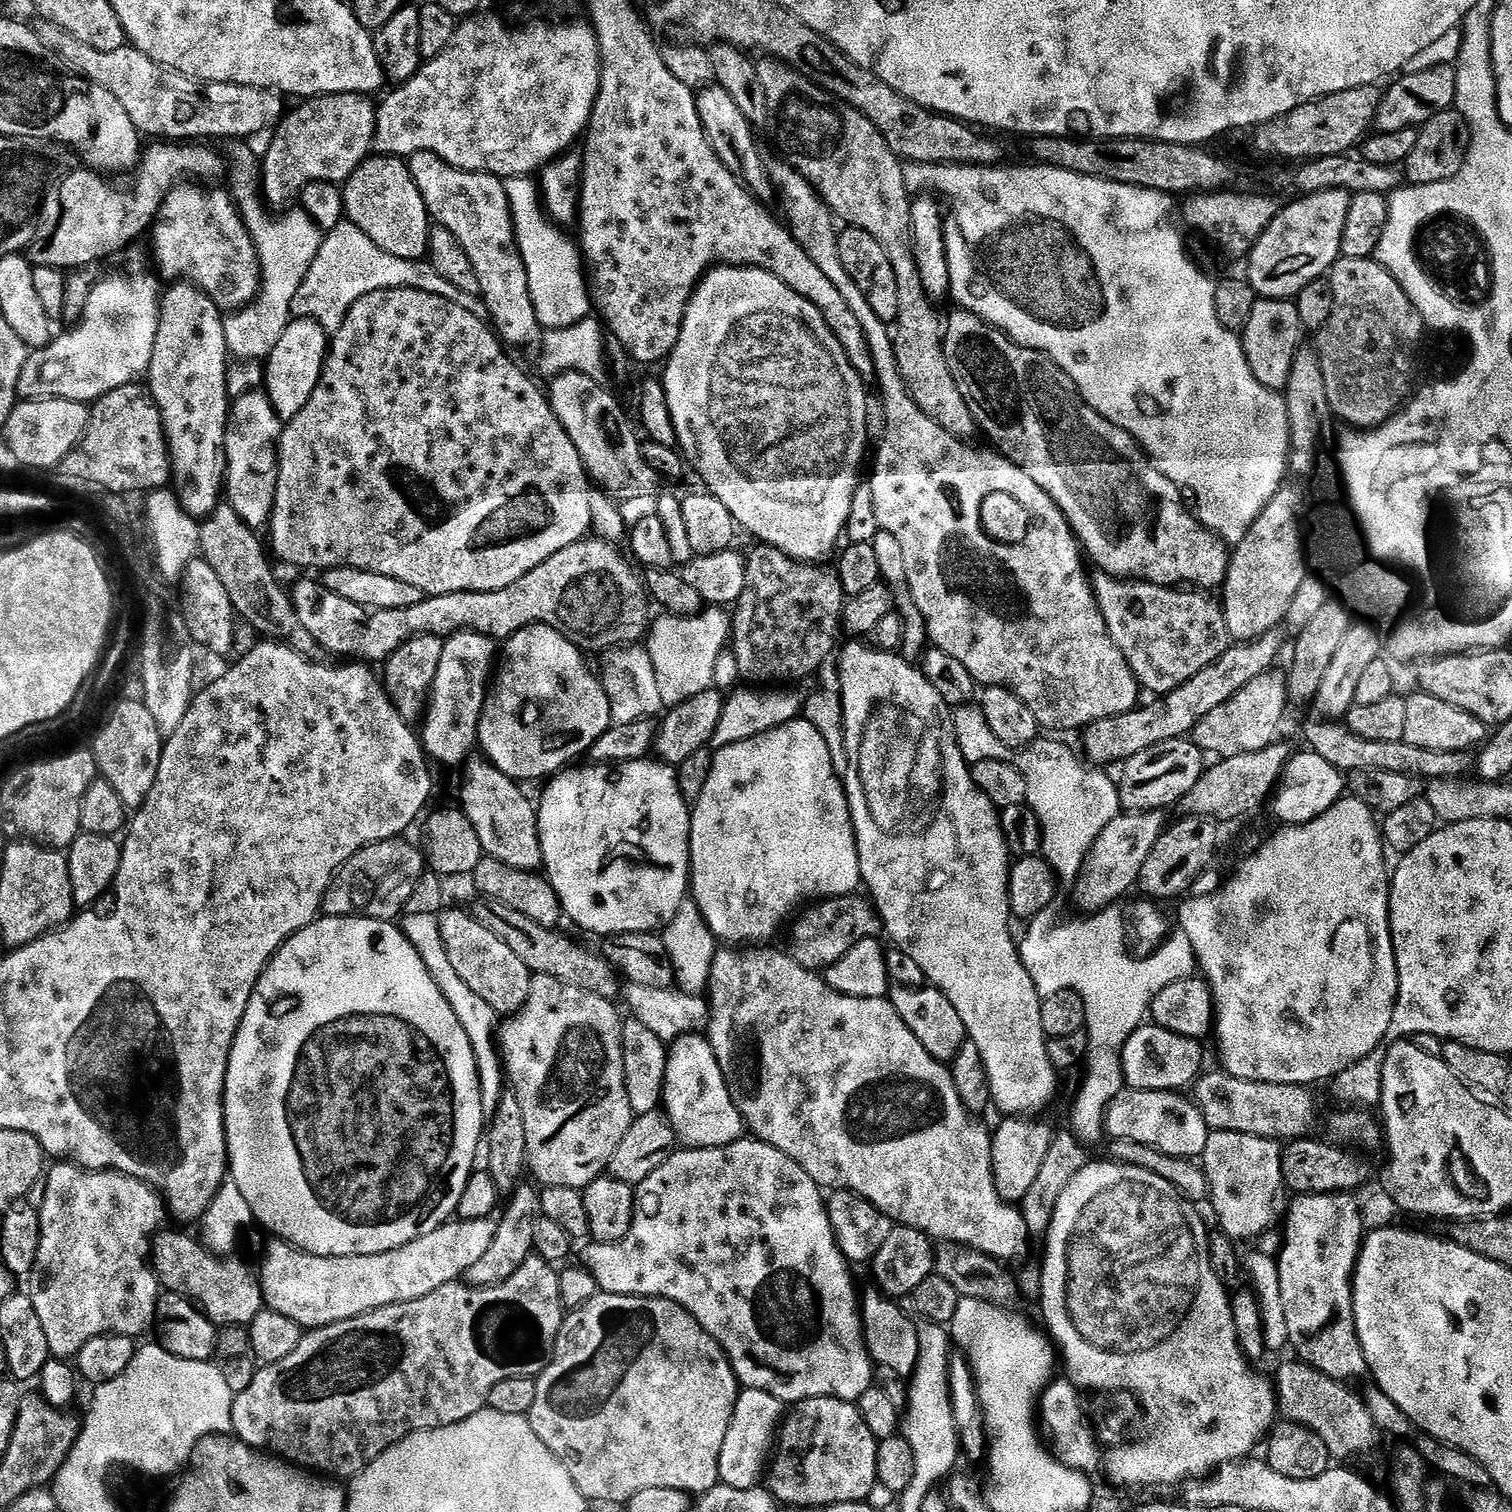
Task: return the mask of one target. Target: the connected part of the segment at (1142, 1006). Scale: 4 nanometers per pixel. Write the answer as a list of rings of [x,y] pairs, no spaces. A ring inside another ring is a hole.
[[[1112,905],[1108,908],[1104,908],[1102,911],[1098,913],[1086,914],[1083,916],[1077,916],[1078,918],[1067,918],[1066,915],[1062,914],[1059,917],[1052,916],[1053,914],[1047,915],[1044,921],[1040,923],[1040,935],[1037,938],[1030,938],[1026,942],[1026,946],[1024,945],[1024,957],[1025,964],[1027,966],[1027,973],[1030,974],[1030,978],[1034,981],[1035,989],[1038,990],[1038,994],[1041,999],[1049,997],[1050,994],[1056,994],[1059,990],[1064,990],[1066,988],[1074,989],[1074,991],[1078,994],[1080,998],[1082,998],[1083,1006],[1086,1009],[1086,1018],[1085,1018],[1085,1031],[1088,1033],[1088,1046],[1087,1046],[1087,1054],[1085,1056],[1084,1070],[1086,1070],[1086,1074],[1084,1076],[1084,1082],[1076,1096],[1076,1100],[1072,1106],[1072,1112],[1070,1114],[1070,1125],[1068,1125],[1069,1131],[1072,1136],[1075,1137],[1080,1144],[1085,1147],[1091,1148],[1101,1142],[1102,1138],[1105,1139],[1106,1136],[1106,1123],[1107,1123],[1107,1111],[1108,1109],[1121,1097],[1123,1090],[1125,1089],[1125,1080],[1124,1080],[1124,1072],[1123,1072],[1123,1060],[1122,1054],[1125,1048],[1125,1044],[1127,1040],[1130,1038],[1131,1034],[1138,1029],[1147,1014],[1149,1013],[1151,1004],[1153,1002],[1153,998],[1157,996],[1157,994],[1161,993],[1162,990],[1166,988],[1166,986],[1170,986],[1172,982],[1176,981],[1184,981],[1191,979],[1198,970],[1198,965],[1196,962],[1196,955],[1194,954],[1194,948],[1190,943],[1190,936],[1186,934],[1185,931],[1175,929],[1171,931],[1167,937],[1163,941],[1163,943],[1155,949],[1152,953],[1139,956],[1132,953],[1131,943],[1127,940],[1128,937],[1131,936],[1132,932],[1126,936],[1125,934],[1125,924],[1123,919],[1120,919],[1120,910],[1117,905]]]

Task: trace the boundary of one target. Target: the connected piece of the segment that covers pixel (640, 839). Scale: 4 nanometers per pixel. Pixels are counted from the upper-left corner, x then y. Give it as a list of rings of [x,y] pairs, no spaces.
[[[645,758],[643,760],[621,760],[615,766],[608,762],[588,762],[585,768],[568,768],[565,772],[560,772],[548,785],[544,788],[544,793],[540,796],[540,804],[536,808],[536,825],[538,826],[538,834],[540,835],[540,849],[542,850],[542,858],[544,859],[542,868],[546,873],[546,879],[552,883],[552,889],[558,894],[560,899],[560,907],[563,915],[568,916],[581,928],[584,932],[593,932],[599,938],[607,938],[609,936],[623,936],[626,932],[638,932],[641,934],[652,934],[652,931],[663,929],[674,918],[674,914],[683,906],[686,897],[690,892],[690,865],[692,862],[692,847],[690,846],[690,834],[692,833],[692,813],[690,811],[689,801],[684,801],[684,792],[680,789],[680,780],[676,777],[677,769],[673,765],[659,758]]]

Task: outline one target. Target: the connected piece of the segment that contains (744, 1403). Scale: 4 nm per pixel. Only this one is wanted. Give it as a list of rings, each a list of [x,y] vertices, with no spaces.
[[[744,1388],[736,1400],[736,1409],[730,1422],[730,1430],[726,1430],[726,1442],[722,1442],[722,1458],[720,1459],[720,1483],[734,1486],[734,1490],[750,1490],[757,1487],[765,1479],[766,1465],[778,1436],[778,1429],[785,1415],[785,1405],[774,1394],[766,1394],[766,1390]]]

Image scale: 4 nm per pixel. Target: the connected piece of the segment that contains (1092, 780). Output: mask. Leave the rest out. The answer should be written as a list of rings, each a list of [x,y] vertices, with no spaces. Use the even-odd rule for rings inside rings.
[[[1045,738],[1037,739],[1036,743],[1031,744],[1029,748],[1022,748],[1013,753],[1013,764],[1016,769],[1022,774],[1022,778],[1026,778],[1026,790],[1028,791],[1028,799],[1026,801],[1028,807],[1033,808],[1034,811],[1038,814],[1040,819],[1040,825],[1044,831],[1044,847],[1042,849],[1042,855],[1053,868],[1056,869],[1057,877],[1061,881],[1068,880],[1068,882],[1075,881],[1076,877],[1080,875],[1080,868],[1086,862],[1088,857],[1088,851],[1094,846],[1094,842],[1098,838],[1098,834],[1102,834],[1102,830],[1106,830],[1106,825],[1113,820],[1118,815],[1121,815],[1122,809],[1120,806],[1120,789],[1118,787],[1117,781],[1112,780],[1107,776],[1107,771],[1097,770],[1095,767],[1089,766],[1079,755],[1078,757],[1072,753],[1072,748],[1068,744],[1063,744],[1063,739],[1052,738],[1056,740],[1044,740]]]

